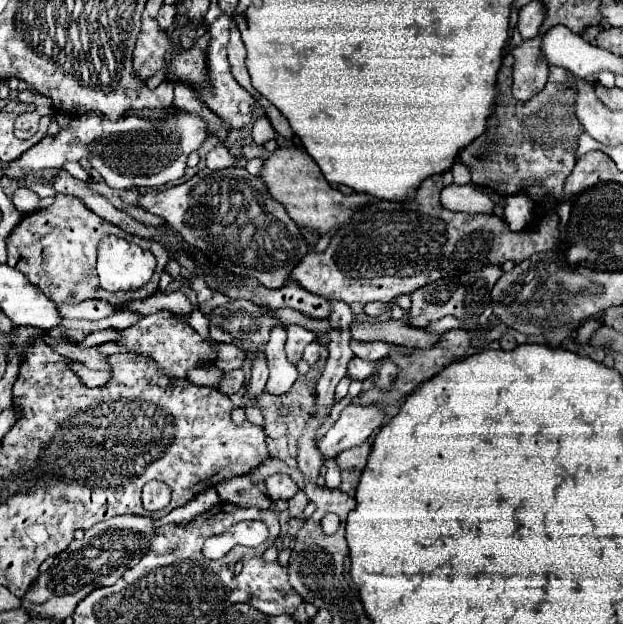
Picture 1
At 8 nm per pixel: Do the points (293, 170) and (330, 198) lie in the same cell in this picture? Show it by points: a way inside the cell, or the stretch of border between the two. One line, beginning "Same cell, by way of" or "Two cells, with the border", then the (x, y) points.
Same cell, by way of (314, 182)

